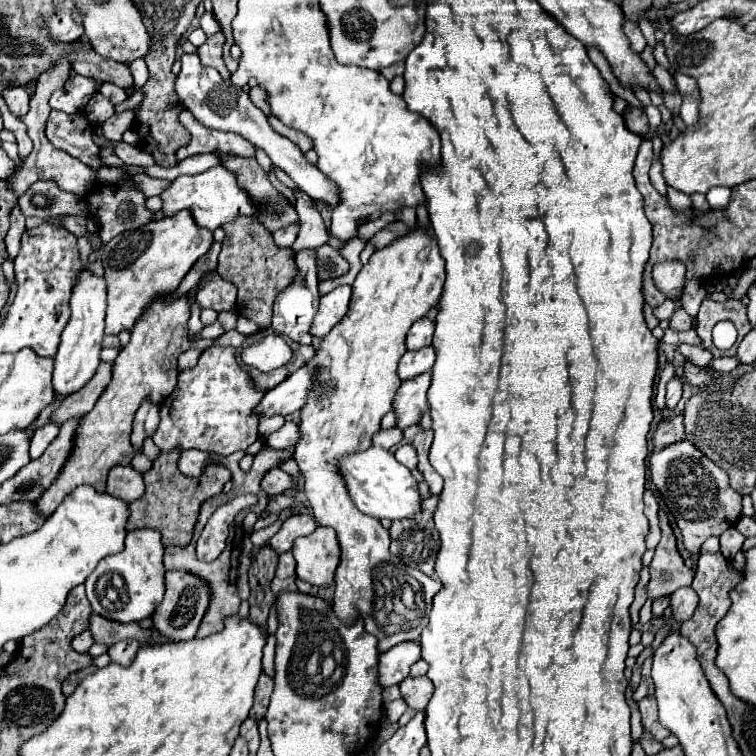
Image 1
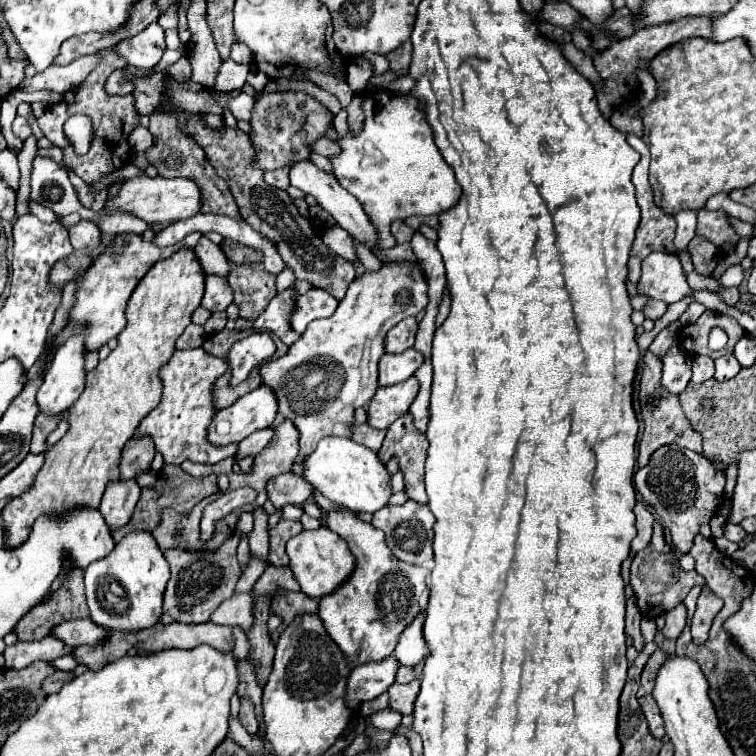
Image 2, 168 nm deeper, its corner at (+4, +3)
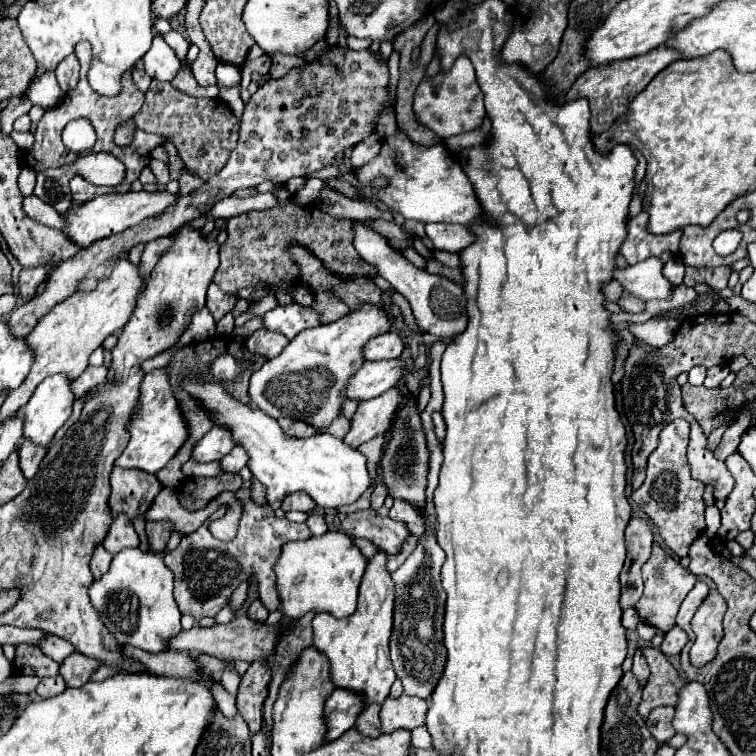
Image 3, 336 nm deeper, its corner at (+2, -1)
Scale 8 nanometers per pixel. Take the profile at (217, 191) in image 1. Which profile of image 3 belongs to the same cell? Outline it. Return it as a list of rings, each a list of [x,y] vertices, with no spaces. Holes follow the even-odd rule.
[[[142,190],[142,192],[126,192],[126,194],[102,194],[90,202],[74,204],[72,208],[68,208],[68,212],[62,212],[64,220],[68,220],[68,230],[64,234],[68,236],[68,240],[78,244],[80,248],[88,248],[88,244],[94,244],[96,240],[108,238],[112,234],[120,234],[140,224],[144,218],[164,212],[170,204],[174,204],[176,198],[178,194],[168,194],[166,190],[164,192]]]

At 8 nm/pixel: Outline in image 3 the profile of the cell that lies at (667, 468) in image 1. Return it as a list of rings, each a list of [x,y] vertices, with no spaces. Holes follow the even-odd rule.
[[[672,420],[660,432],[660,440],[656,450],[648,456],[648,476],[640,490],[632,494],[632,500],[638,508],[650,518],[650,522],[658,528],[664,544],[678,556],[688,556],[688,546],[706,530],[704,524],[704,484],[690,476],[690,466],[686,462],[686,446],[688,446],[690,426],[686,420]]]

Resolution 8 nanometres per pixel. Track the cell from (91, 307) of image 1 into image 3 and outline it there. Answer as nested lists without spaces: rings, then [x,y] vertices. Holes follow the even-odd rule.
[[[64,374],[46,378],[24,406],[24,438],[38,446],[48,446],[56,430],[72,414],[74,394]]]

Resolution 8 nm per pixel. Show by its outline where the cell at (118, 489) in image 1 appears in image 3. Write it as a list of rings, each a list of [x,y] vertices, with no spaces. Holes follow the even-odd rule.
[[[124,514],[114,518],[114,522],[112,522],[112,526],[108,530],[108,536],[104,538],[102,546],[110,554],[118,554],[124,548],[136,548],[138,546],[138,534],[136,534],[132,522]]]

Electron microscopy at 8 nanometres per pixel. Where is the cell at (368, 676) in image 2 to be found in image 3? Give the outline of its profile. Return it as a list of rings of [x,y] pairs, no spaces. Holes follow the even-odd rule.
[[[334,690],[326,704],[324,704],[324,720],[328,722],[326,728],[326,742],[334,742],[340,738],[346,730],[350,730],[362,712],[364,698],[354,696],[354,692],[348,690]]]

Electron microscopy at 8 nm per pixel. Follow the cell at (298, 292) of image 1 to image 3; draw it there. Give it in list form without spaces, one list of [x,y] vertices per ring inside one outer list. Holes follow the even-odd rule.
[[[260,328],[256,330],[246,342],[244,346],[252,352],[252,354],[260,354],[264,358],[274,358],[278,356],[284,346],[288,344],[288,338],[284,334],[278,334],[278,332],[270,332],[266,328]]]

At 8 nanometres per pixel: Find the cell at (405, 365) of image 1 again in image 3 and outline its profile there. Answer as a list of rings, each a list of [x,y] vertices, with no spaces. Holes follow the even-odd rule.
[[[378,360],[378,362],[364,362],[356,376],[352,374],[344,396],[348,400],[364,402],[370,398],[380,396],[382,392],[394,388],[394,384],[404,376],[404,362],[402,360]]]

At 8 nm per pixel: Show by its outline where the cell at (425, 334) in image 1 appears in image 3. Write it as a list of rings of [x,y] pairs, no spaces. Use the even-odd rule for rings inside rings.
[[[386,332],[380,336],[374,336],[374,340],[368,340],[364,346],[364,360],[388,360],[398,358],[404,350],[404,342],[396,332]]]

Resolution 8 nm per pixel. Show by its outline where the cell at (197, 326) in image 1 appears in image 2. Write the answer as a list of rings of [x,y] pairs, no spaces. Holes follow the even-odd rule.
[[[190,324],[190,326],[184,330],[184,334],[178,338],[176,348],[178,348],[178,350],[198,348],[198,346],[202,346],[204,336],[206,336],[206,334],[204,334],[204,326],[200,326],[200,324]]]

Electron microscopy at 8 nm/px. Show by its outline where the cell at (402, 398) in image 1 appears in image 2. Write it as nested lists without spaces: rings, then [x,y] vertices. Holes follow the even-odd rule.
[[[414,376],[408,378],[406,382],[378,388],[368,408],[368,414],[370,414],[368,424],[380,430],[386,430],[394,420],[398,420],[408,412],[412,400],[418,394],[418,388],[420,388],[420,382]]]

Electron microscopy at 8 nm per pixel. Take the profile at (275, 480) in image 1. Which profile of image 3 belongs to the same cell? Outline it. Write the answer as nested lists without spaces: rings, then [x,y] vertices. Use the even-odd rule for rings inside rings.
[[[296,492],[296,494],[292,494],[292,496],[286,496],[284,502],[282,502],[284,512],[288,512],[288,510],[310,512],[310,510],[314,510],[314,506],[316,506],[316,502],[314,502],[306,492]]]

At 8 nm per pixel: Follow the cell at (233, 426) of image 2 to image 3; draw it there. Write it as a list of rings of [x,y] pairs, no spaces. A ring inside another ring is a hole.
[[[212,428],[210,432],[206,432],[202,436],[202,440],[198,440],[198,444],[192,450],[192,460],[194,462],[214,462],[224,458],[232,448],[234,448],[234,440],[230,436],[230,432],[226,428]]]

